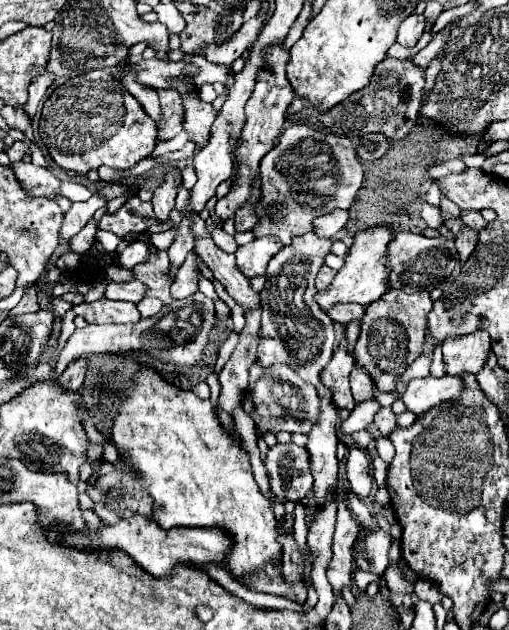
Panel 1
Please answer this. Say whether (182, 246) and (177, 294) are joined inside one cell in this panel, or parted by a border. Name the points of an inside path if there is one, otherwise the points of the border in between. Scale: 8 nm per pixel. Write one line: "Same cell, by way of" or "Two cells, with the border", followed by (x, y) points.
Two cells, with the border (173, 281), (176, 279), (178, 270), (187, 260), (188, 254), (193, 251)

